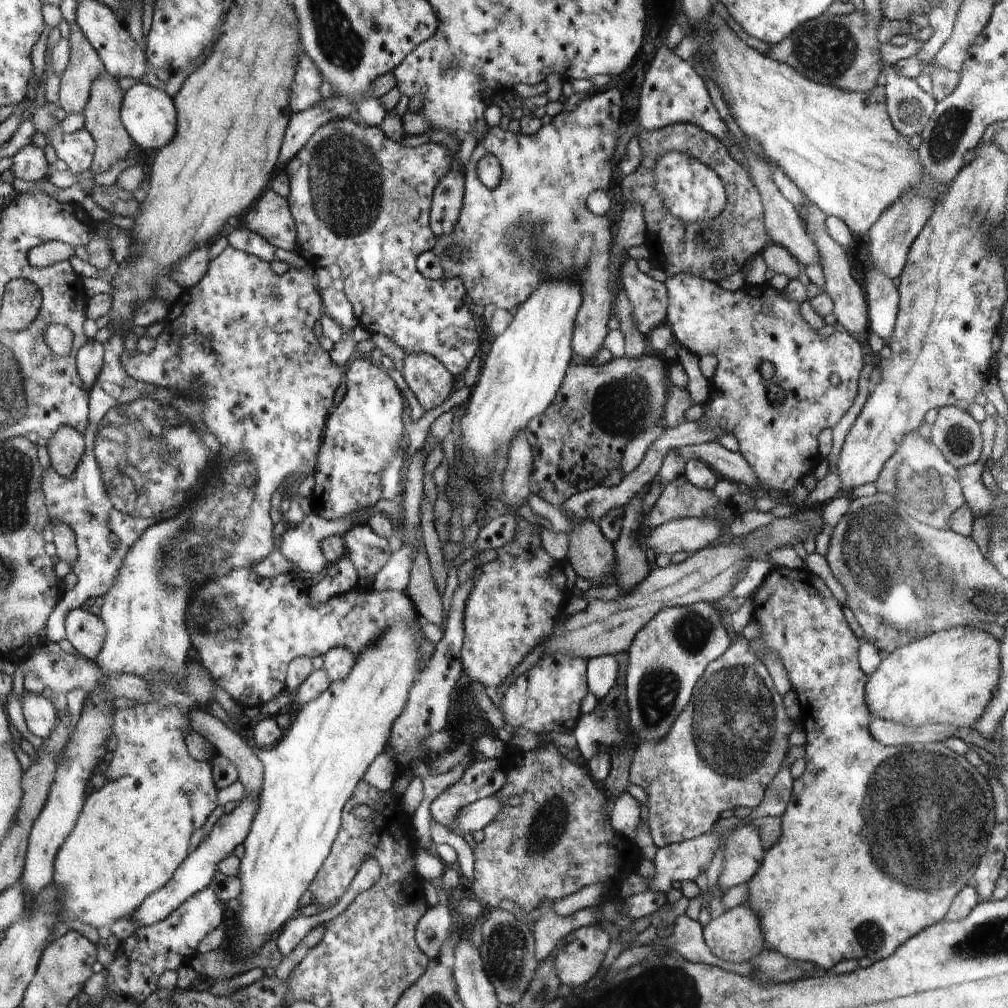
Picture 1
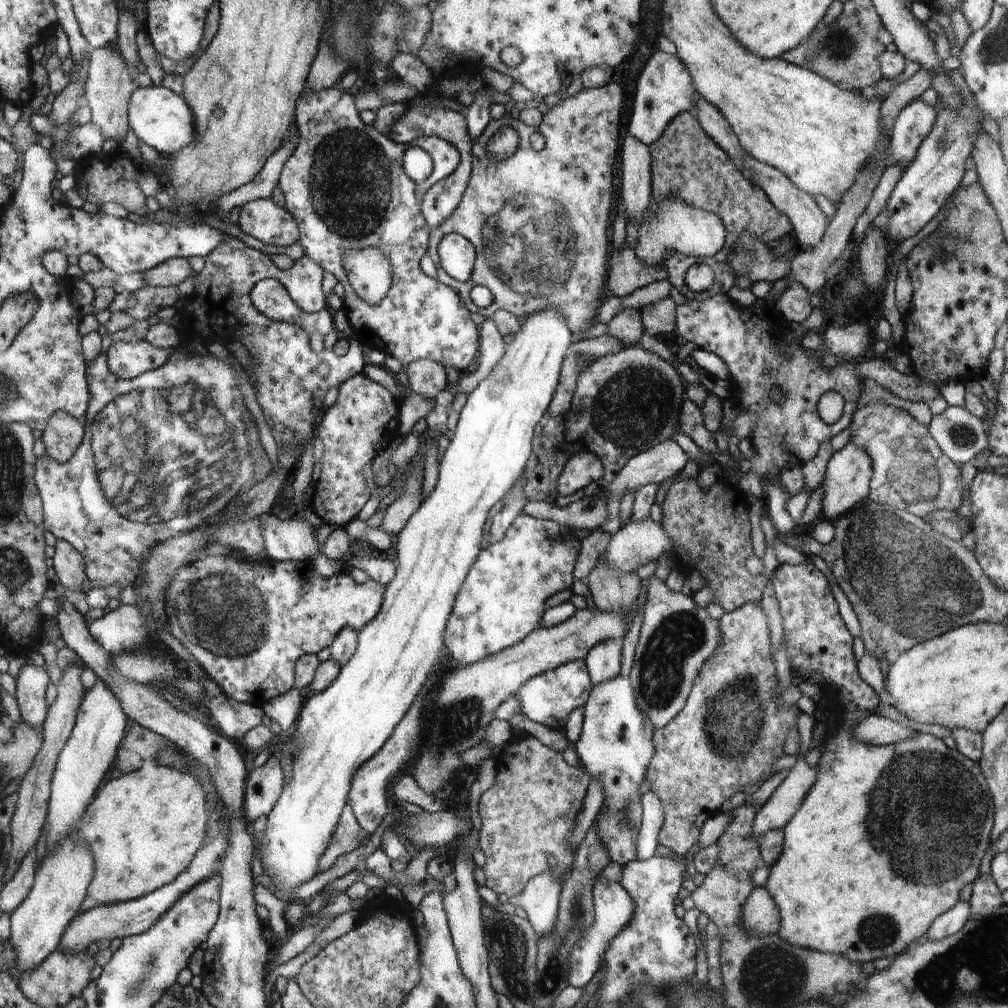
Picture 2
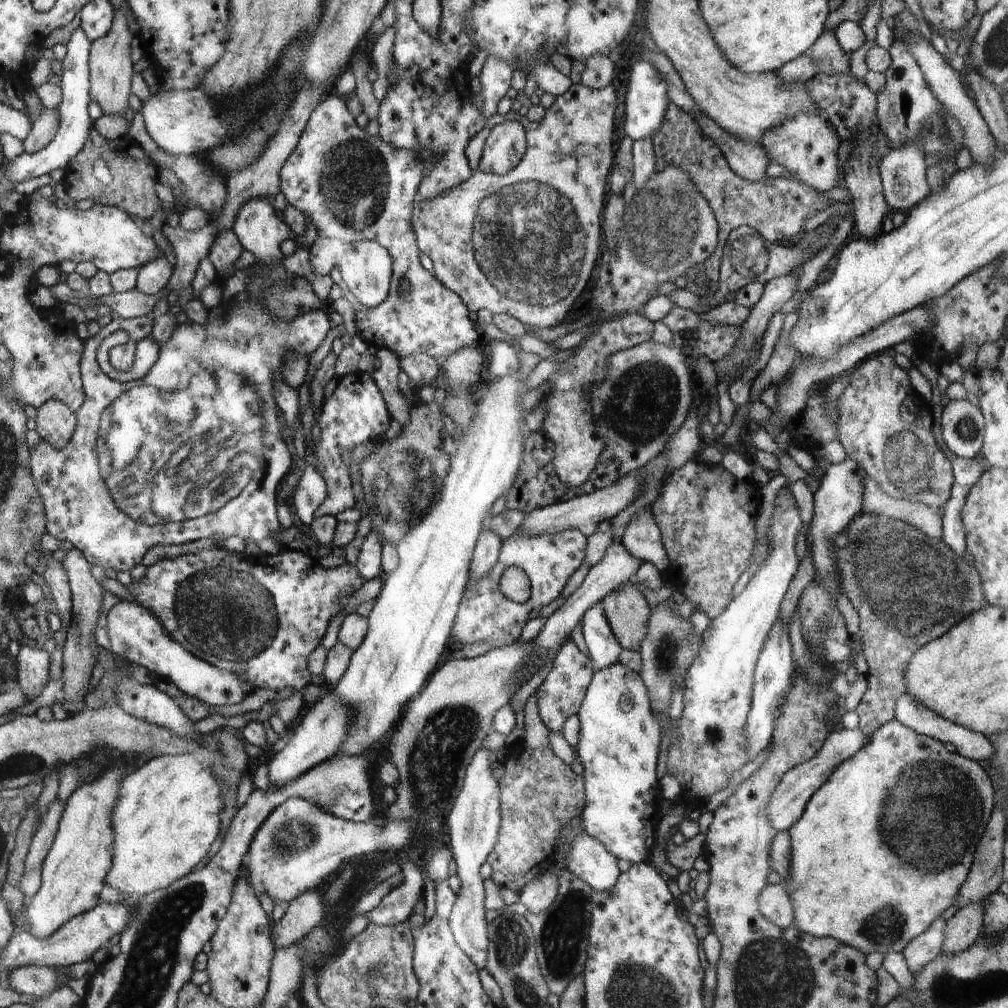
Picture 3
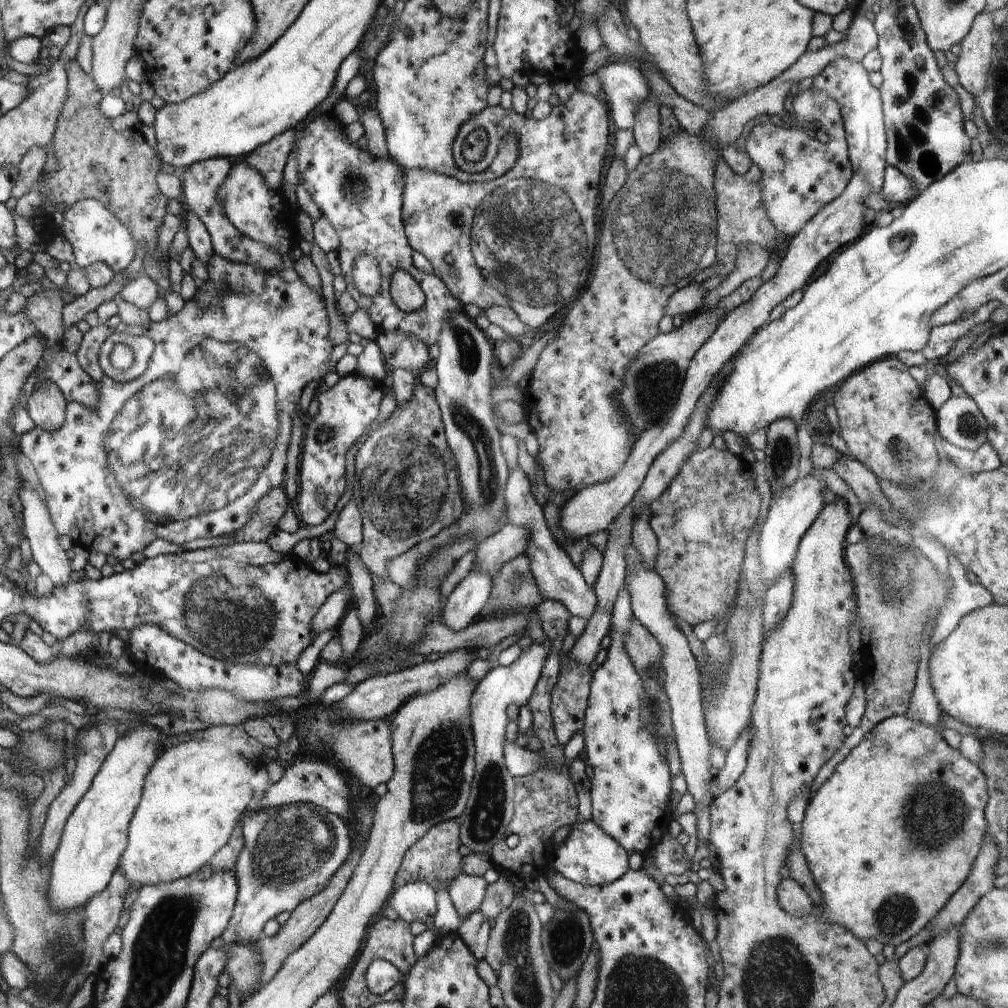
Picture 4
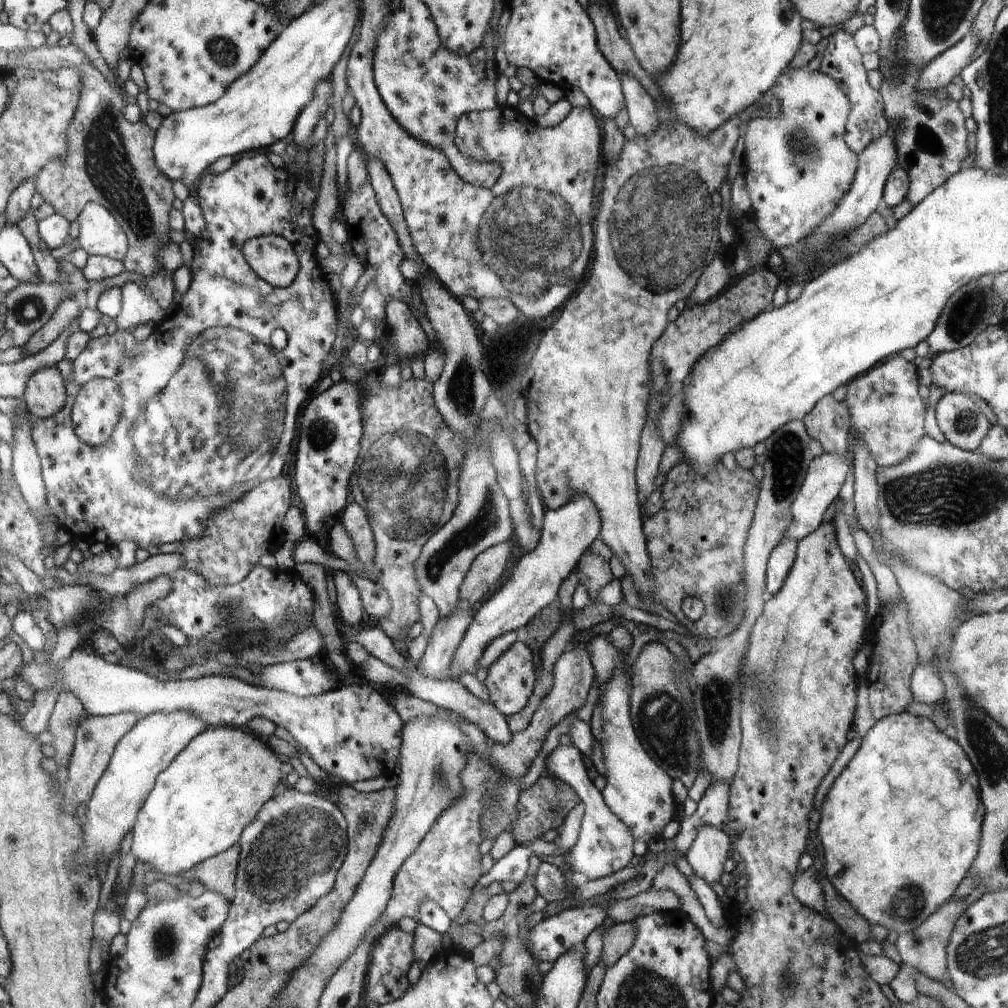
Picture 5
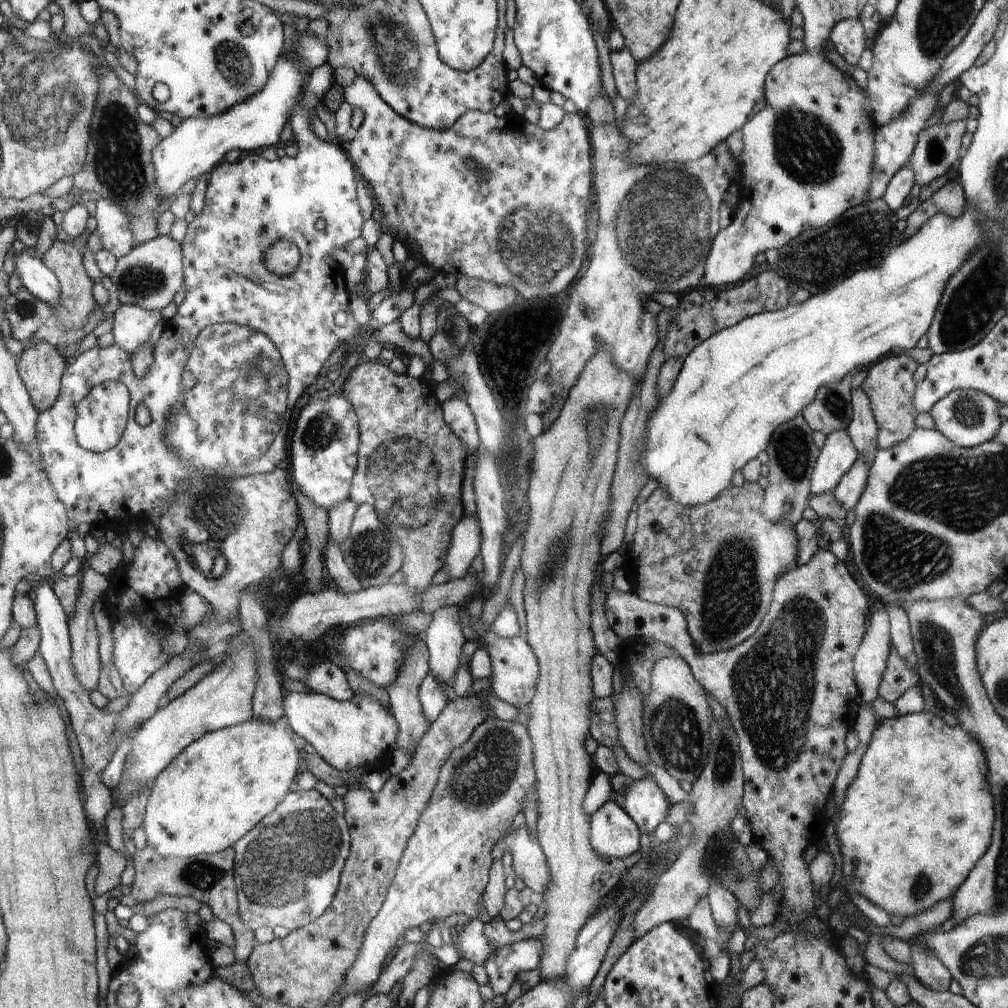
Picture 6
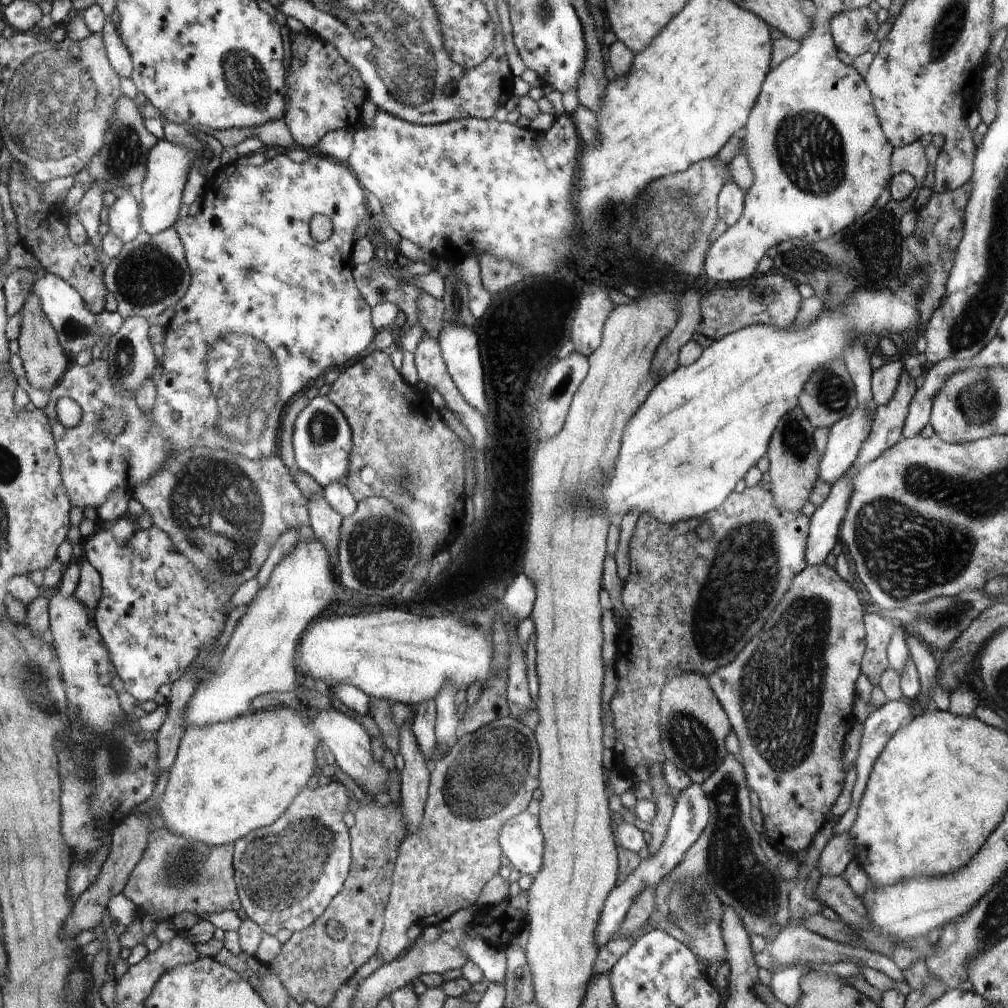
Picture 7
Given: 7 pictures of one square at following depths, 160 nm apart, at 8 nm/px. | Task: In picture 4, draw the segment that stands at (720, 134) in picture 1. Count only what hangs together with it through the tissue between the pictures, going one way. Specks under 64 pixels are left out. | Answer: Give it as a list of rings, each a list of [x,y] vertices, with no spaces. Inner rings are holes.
[[[628,62],[600,65],[594,72],[600,79],[612,122],[620,129],[632,129],[636,107],[650,95],[641,71]]]

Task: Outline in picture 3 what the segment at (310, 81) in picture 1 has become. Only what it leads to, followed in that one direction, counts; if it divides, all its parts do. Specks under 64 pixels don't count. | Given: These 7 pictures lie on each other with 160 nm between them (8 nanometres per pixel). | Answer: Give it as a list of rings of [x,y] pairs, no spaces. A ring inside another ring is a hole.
[[[332,93],[321,97],[306,123],[294,152],[282,165],[281,192],[290,205],[310,216],[318,235],[334,237],[345,243],[376,241],[391,256],[393,273],[390,291],[386,300],[376,308],[369,308],[355,298],[340,276],[338,266],[329,272],[333,282],[340,286],[344,297],[354,307],[356,334],[362,337],[369,347],[389,348],[399,358],[414,353],[424,353],[435,359],[438,356],[448,358],[453,352],[459,351],[459,348],[472,346],[478,342],[476,340],[478,332],[468,318],[468,310],[464,306],[463,299],[442,282],[438,282],[430,271],[426,272],[420,266],[418,241],[415,237],[415,229],[411,225],[412,207],[418,199],[420,181],[428,169],[431,169],[435,157],[429,150],[409,151],[386,144],[378,136],[370,136],[364,129],[359,128],[355,120],[351,109],[340,97]],[[404,283],[411,286],[411,291],[407,297],[402,298],[401,290]]]

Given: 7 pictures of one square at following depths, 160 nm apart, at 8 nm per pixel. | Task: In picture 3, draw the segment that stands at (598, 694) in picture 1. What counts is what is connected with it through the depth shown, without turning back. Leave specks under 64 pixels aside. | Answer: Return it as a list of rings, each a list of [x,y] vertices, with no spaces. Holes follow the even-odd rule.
[[[600,602],[594,603],[584,613],[582,634],[590,658],[596,662],[599,669],[618,662],[623,646],[616,640]]]

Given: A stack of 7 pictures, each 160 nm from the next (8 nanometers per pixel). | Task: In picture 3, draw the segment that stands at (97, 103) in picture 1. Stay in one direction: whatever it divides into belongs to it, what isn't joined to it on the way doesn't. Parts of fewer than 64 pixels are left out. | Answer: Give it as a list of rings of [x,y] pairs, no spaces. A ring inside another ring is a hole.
[[[122,7],[115,11],[114,23],[110,32],[103,38],[93,40],[89,50],[89,95],[103,110],[103,114],[113,115],[114,113],[124,114],[130,94],[130,78],[134,74],[132,62],[130,62],[130,30],[126,24],[128,7]]]

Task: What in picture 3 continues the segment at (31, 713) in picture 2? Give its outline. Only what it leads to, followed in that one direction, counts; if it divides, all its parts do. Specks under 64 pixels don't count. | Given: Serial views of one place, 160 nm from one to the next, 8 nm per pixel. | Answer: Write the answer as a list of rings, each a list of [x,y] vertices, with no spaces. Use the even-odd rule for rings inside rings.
[[[24,645],[20,647],[16,662],[19,670],[17,673],[18,687],[27,694],[29,702],[32,702],[35,697],[41,694],[42,689],[46,687],[46,683],[50,680],[50,671],[48,670],[50,668],[50,655],[45,649]]]

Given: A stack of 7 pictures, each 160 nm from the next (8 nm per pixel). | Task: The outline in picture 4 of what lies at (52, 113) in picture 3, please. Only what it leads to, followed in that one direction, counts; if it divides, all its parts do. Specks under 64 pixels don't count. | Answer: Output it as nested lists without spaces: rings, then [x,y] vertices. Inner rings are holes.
[[[33,147],[23,156],[23,160],[18,166],[18,176],[11,190],[11,196],[17,201],[30,191],[30,186],[43,176],[44,162],[46,162],[47,152],[42,147]]]

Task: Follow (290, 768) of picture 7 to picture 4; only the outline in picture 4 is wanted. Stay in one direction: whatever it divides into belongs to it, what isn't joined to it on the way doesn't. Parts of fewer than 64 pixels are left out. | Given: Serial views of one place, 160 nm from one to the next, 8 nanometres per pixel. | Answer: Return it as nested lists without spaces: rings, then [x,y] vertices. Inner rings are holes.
[[[202,738],[198,740],[192,739],[188,742],[184,741],[177,746],[173,745],[169,749],[164,750],[145,779],[144,795],[137,807],[132,823],[130,824],[129,842],[119,864],[119,868],[123,870],[123,875],[126,875],[126,878],[129,878],[132,882],[140,882],[142,885],[148,883],[167,883],[178,880],[179,878],[190,877],[192,872],[196,872],[200,866],[204,866],[222,846],[228,844],[228,840],[230,840],[230,836],[232,836],[232,830],[234,830],[236,822],[240,820],[242,812],[244,812],[244,810],[248,808],[248,804],[252,802],[252,790],[250,790],[248,782],[250,782],[250,778],[252,778],[254,774],[256,774],[256,766],[252,764],[252,761],[245,759],[239,753],[228,752],[228,748],[226,748],[224,744],[218,744],[214,741],[207,741]]]

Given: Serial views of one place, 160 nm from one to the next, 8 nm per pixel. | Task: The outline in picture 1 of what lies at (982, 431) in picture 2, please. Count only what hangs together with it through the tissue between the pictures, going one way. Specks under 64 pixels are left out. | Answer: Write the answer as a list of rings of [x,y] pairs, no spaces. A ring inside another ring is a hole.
[[[954,406],[942,407],[930,428],[931,442],[957,470],[979,460],[982,448],[980,423],[969,413]]]

